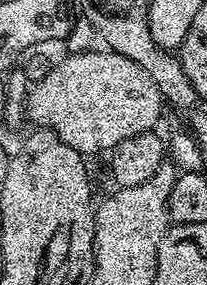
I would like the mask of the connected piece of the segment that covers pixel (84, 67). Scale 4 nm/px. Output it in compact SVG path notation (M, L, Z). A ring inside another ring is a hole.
M103 50L104 52L76 52L73 56L68 56L65 60L60 60L49 67L46 75L35 81L28 89L28 103L26 105L26 116L29 121L33 120L33 125L41 128L48 128L54 134L58 134L58 138L62 138L62 142L66 142L68 146L74 146L74 150L78 150L81 156L91 158L95 152L107 153L113 148L117 148L126 138L130 138L134 134L142 134L143 132L153 131L160 120L160 111L166 108L166 101L160 95L158 86L154 86L154 78L150 78L150 74L146 74L146 70L142 70L142 66L138 66L138 62L130 62L130 58L126 58L122 54L111 50Z

